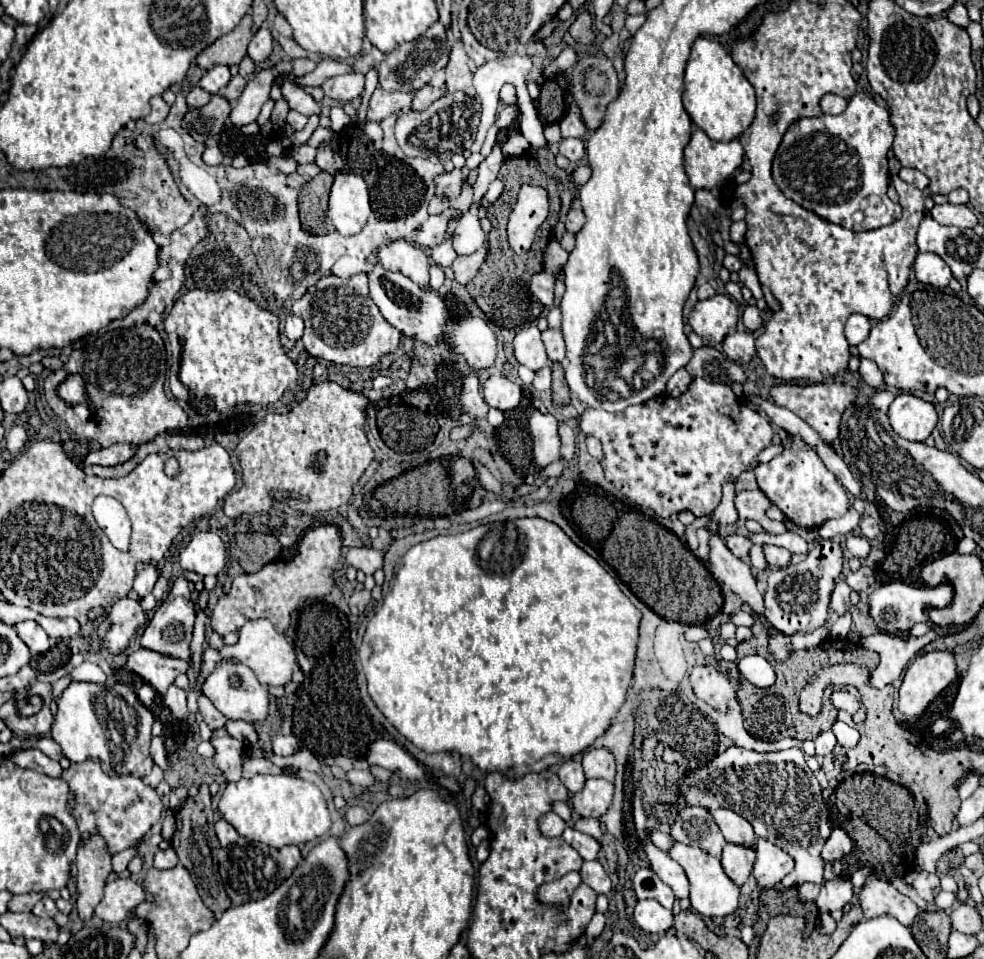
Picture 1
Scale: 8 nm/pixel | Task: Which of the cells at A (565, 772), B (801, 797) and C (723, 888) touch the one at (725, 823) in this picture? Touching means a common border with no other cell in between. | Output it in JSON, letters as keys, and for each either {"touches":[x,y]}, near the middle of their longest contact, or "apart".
{"A":"apart","B":{"touches":[737,813]},"C":"apart"}

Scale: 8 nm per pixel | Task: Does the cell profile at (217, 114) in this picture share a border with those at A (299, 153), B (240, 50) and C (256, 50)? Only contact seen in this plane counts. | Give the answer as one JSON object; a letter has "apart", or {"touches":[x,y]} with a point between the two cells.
{"A":"apart","B":"apart","C":"apart"}

